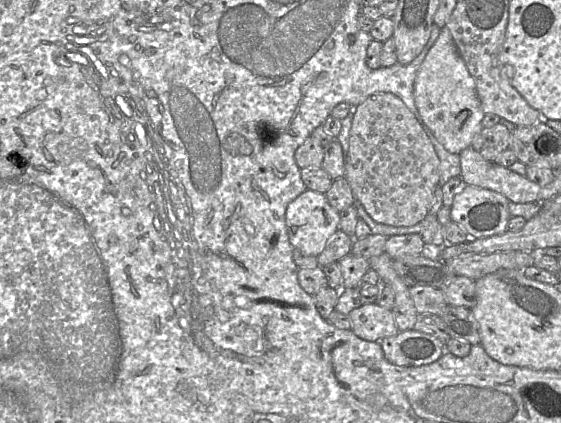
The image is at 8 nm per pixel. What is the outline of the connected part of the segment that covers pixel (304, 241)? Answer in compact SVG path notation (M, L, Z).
M307 189L288 204L285 222L292 247L317 257L338 231L340 214L329 204L325 194Z

